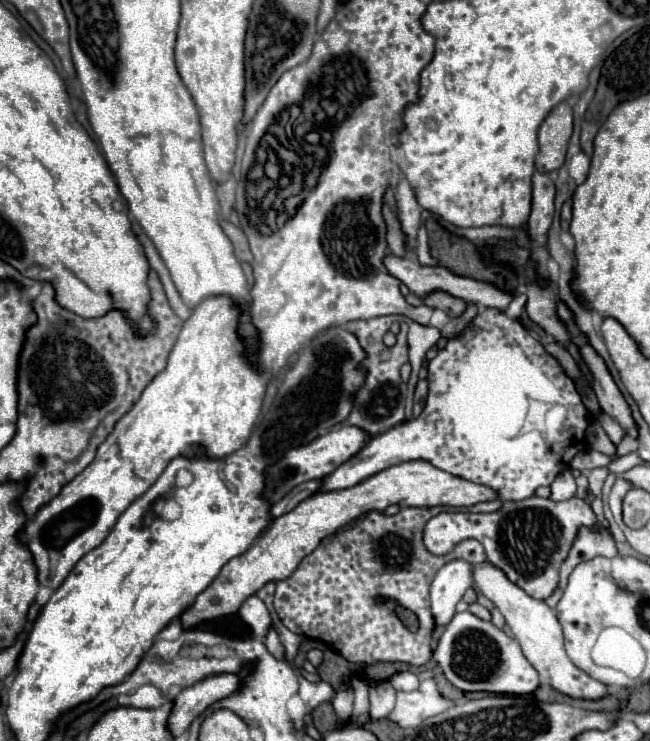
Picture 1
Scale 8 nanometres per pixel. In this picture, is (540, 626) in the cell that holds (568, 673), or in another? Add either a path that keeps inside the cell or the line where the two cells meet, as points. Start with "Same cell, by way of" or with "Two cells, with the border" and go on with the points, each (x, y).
Same cell, by way of (553, 650)

